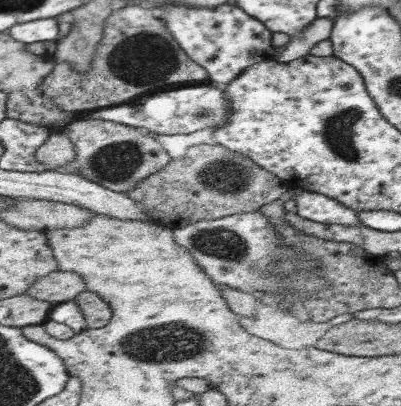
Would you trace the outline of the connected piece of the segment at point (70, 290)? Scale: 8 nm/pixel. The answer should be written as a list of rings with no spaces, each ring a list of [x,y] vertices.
[[[57,271],[46,275],[36,281],[31,289],[28,289],[25,294],[32,295],[37,299],[43,301],[50,301],[53,305],[60,304],[75,300],[78,295],[81,295],[87,289],[85,285],[85,278],[80,276],[79,273],[73,273],[71,271]]]

